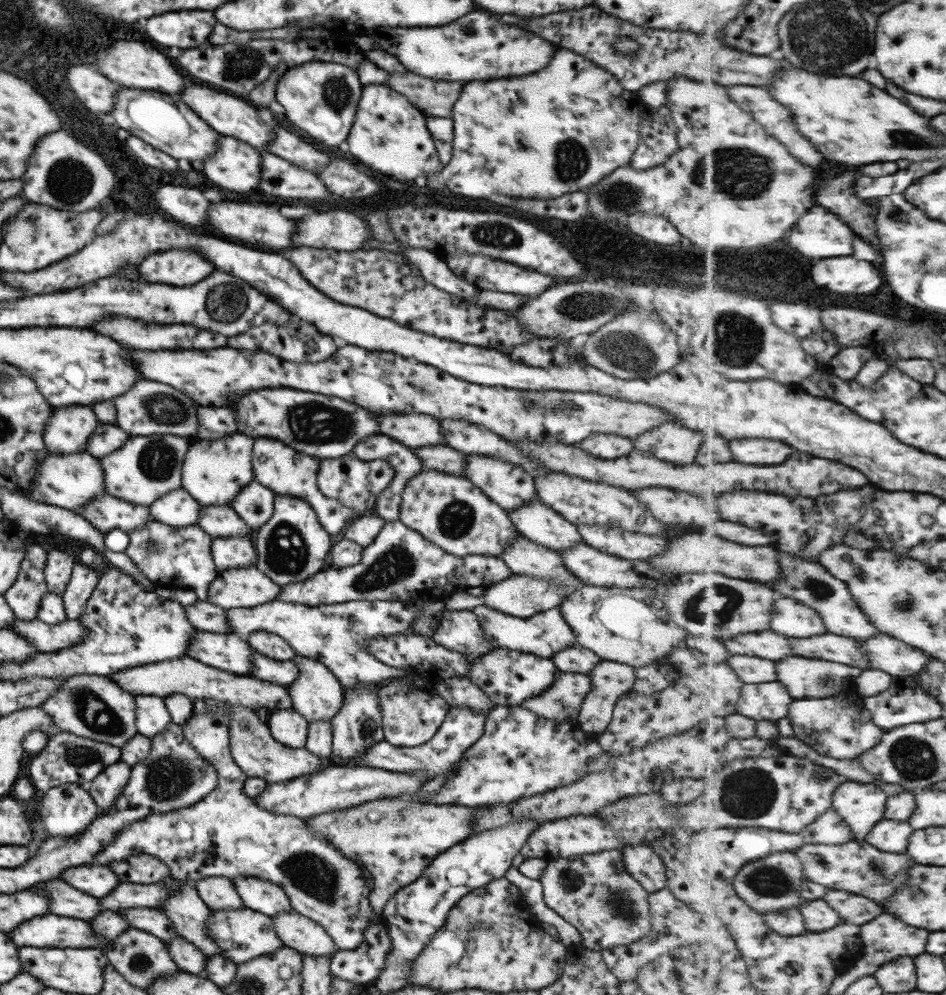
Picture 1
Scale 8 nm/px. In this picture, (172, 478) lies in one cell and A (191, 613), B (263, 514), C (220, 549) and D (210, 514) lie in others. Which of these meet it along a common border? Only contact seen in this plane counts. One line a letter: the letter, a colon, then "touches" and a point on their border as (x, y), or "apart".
A: apart
B: apart
C: apart
D: apart

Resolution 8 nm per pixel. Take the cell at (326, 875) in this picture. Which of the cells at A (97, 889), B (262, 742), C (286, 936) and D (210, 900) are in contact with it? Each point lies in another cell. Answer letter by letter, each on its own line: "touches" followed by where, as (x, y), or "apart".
A: touches (95, 865)
B: touches (227, 734)
C: touches (318, 925)
D: touches (211, 875)

